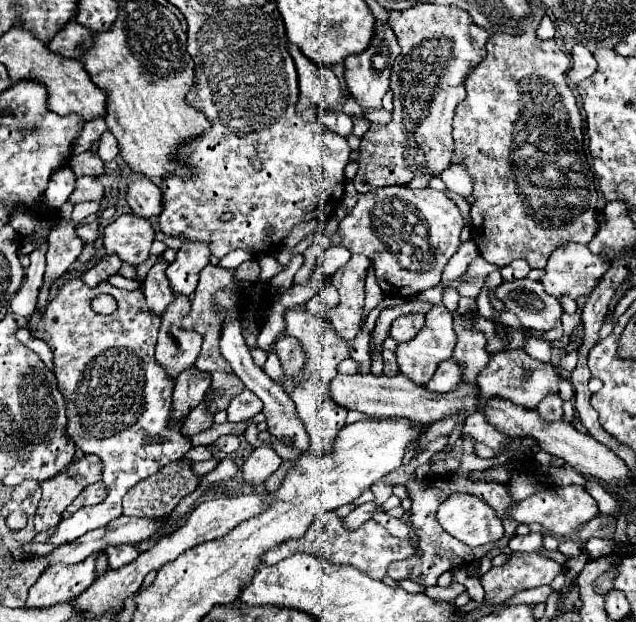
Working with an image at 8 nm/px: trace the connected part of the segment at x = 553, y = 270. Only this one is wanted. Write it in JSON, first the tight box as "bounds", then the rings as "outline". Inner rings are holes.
{"bounds":[542,243,610,299],"outline":[[[568,243],[550,255],[542,285],[554,297],[566,293],[572,299],[578,299],[596,287],[598,279],[608,271],[608,267],[610,263],[602,261],[598,255],[592,255],[588,247]]]}

